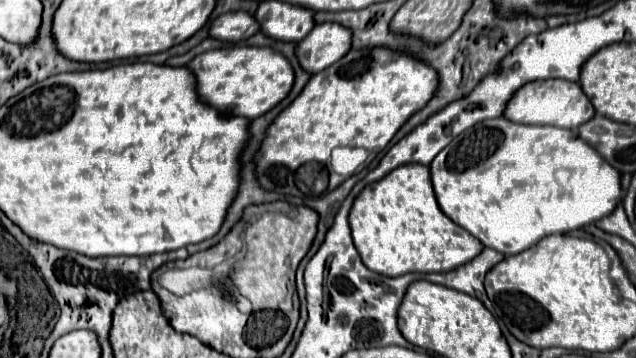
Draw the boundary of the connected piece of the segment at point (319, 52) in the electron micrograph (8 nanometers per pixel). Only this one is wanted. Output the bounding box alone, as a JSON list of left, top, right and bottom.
[296,24,352,74]

